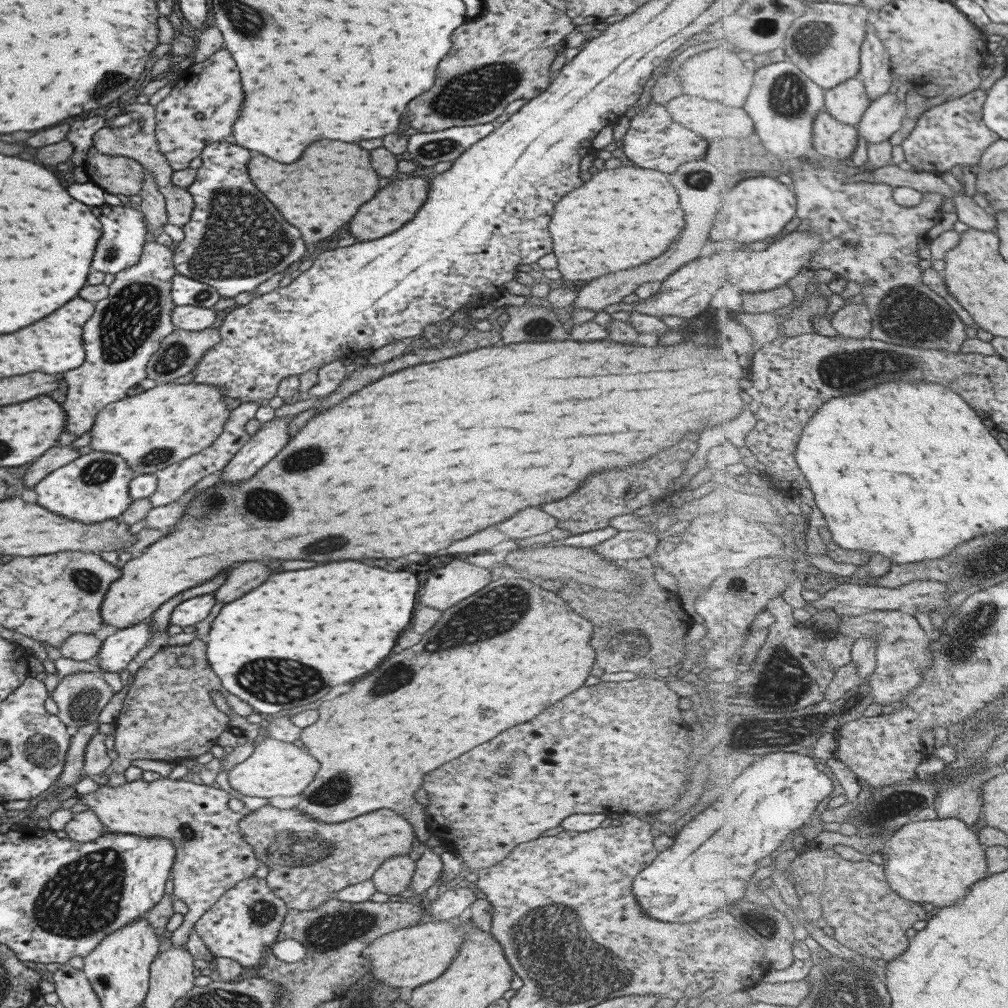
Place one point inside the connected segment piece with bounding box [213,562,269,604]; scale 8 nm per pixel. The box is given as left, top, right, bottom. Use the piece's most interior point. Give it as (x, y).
(240, 580)

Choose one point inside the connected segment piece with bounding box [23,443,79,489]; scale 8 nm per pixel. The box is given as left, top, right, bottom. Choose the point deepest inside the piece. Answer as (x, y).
(56, 456)

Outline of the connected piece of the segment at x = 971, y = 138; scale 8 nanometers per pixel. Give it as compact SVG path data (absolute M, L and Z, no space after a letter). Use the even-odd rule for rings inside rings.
M975 89L961 98L946 100L926 109L918 118L913 131L901 143L906 160L912 165L915 164L913 160L917 160L917 170L921 170L923 164L931 164L937 172L949 172L955 166L970 166L975 170L987 147L1000 139L999 135L991 133L984 120L987 96L988 90Z

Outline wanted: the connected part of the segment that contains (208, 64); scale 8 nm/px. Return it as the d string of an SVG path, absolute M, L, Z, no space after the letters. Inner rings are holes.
M225 50L211 54L207 60L181 70L170 92L154 106L154 138L159 152L172 171L188 167L208 144L218 143L232 134L231 127L241 108L239 72ZM203 114L203 116L195 116Z

